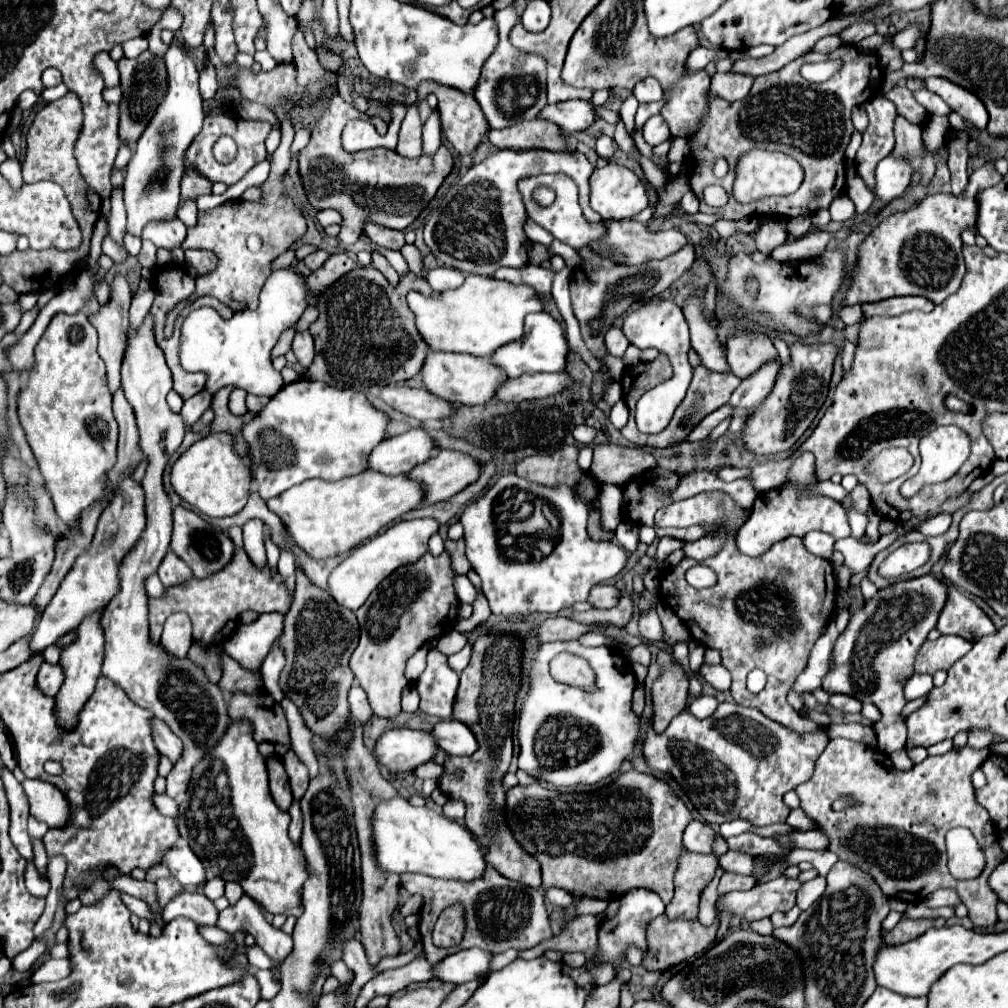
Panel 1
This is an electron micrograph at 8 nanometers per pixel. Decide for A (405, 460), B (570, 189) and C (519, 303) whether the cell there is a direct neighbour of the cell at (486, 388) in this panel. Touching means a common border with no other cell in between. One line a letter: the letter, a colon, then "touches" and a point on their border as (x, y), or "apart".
A: apart
B: apart
C: touches (460, 353)

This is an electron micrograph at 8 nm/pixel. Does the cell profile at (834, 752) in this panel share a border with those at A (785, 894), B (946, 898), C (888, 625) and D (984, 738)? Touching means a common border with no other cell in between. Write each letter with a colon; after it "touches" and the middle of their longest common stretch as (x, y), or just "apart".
A: apart
B: touches (945, 888)
C: touches (882, 751)
D: touches (977, 748)

